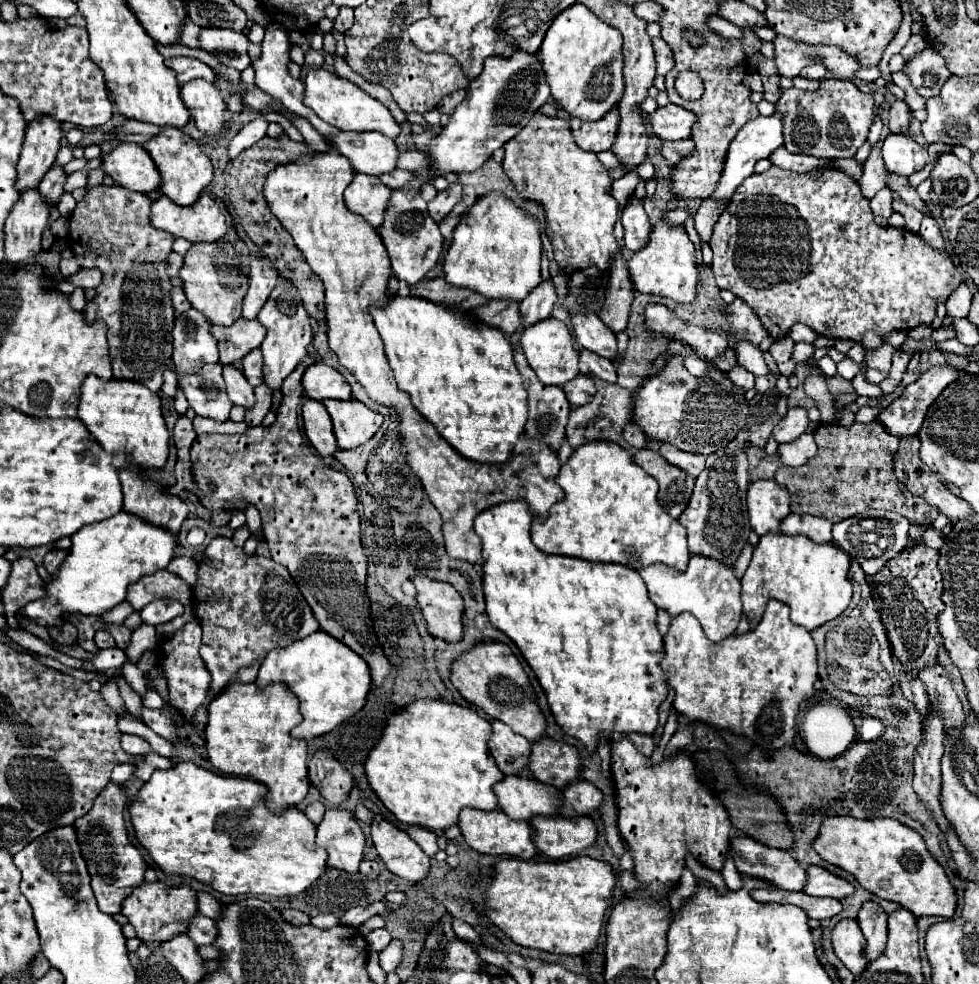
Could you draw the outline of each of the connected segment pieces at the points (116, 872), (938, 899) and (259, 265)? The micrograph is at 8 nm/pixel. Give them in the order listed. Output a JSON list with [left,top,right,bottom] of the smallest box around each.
[[73,782,145,914],[813,816,957,918],[243,252,279,318]]

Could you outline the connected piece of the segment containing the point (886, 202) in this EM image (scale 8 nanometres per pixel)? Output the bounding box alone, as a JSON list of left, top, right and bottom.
[871,188,893,218]

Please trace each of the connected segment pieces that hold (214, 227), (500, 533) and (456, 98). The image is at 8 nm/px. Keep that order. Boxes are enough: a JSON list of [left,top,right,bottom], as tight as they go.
[[151,192,227,244],[473,500,667,752],[437,89,466,114]]

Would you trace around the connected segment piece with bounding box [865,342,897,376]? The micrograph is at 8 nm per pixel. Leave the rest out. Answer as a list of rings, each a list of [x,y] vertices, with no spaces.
[[[883,344],[875,354],[871,354],[871,352],[865,352],[865,360],[867,360],[867,366],[869,368],[877,368],[877,370],[881,370],[881,372],[885,372],[885,376],[887,376],[887,372],[889,372],[889,368],[891,368],[891,358],[893,358],[893,354],[895,354],[895,346],[891,346],[891,344]]]

